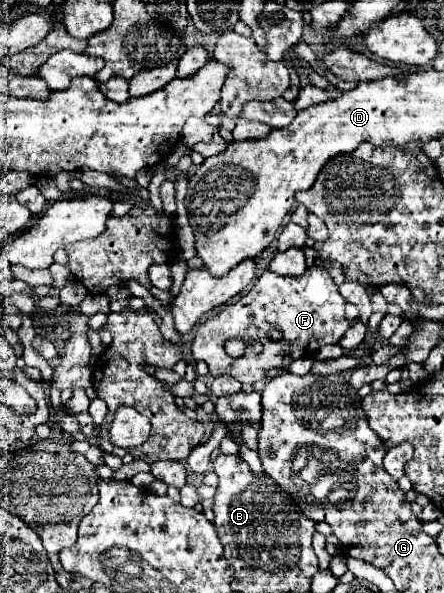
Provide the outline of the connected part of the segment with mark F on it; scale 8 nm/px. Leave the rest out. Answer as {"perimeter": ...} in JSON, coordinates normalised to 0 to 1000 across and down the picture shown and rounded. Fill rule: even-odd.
{"perimeter":[[[694,450],[685,464],[676,467],[631,467],[613,457],[595,457],[577,477],[568,481],[568,487],[545,497],[532,511],[518,511],[509,518],[500,518],[491,528],[482,531],[468,531],[459,535],[450,545],[446,545],[446,558],[441,558],[441,568],[432,575],[432,589],[437,589],[437,605],[441,609],[464,609],[468,612],[468,622],[482,636],[491,632],[518,632],[527,639],[536,639],[541,646],[581,646],[581,642],[599,642],[599,629],[608,622],[622,622],[622,619],[640,619],[640,616],[653,616],[662,605],[676,605],[676,602],[703,602],[703,595],[712,595],[721,585],[730,582],[743,582],[743,578],[761,578],[761,572],[779,562],[784,555],[784,538],[775,535],[775,501],[761,494],[761,481],[748,474],[748,467],[739,464],[739,457],[730,450]],[[572,548],[581,551],[581,562],[586,562],[586,578],[595,582],[590,592],[572,592],[563,582],[568,582],[568,572],[559,572],[559,585],[554,585],[554,595],[541,602],[541,605],[523,605],[509,592],[505,592],[505,578],[509,572],[527,568],[527,565],[554,565],[554,555]],[[613,555],[631,555],[635,558],[635,572],[626,575],[608,575],[599,565],[604,558]]]}

